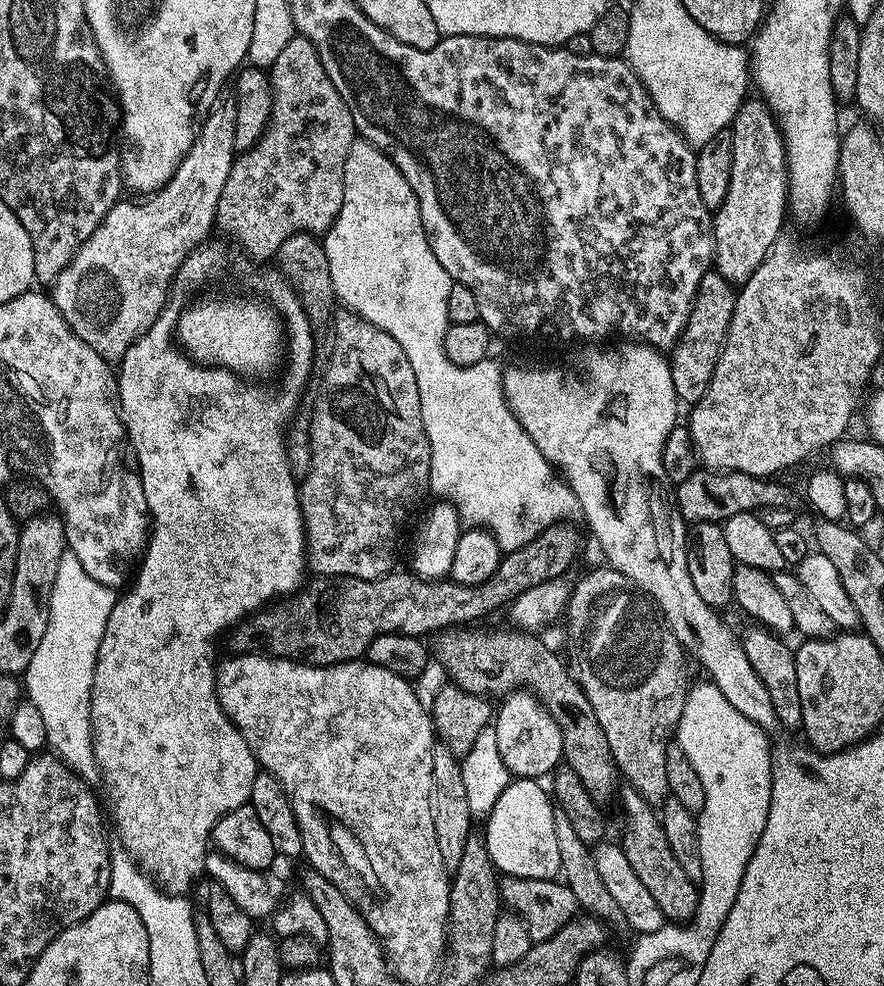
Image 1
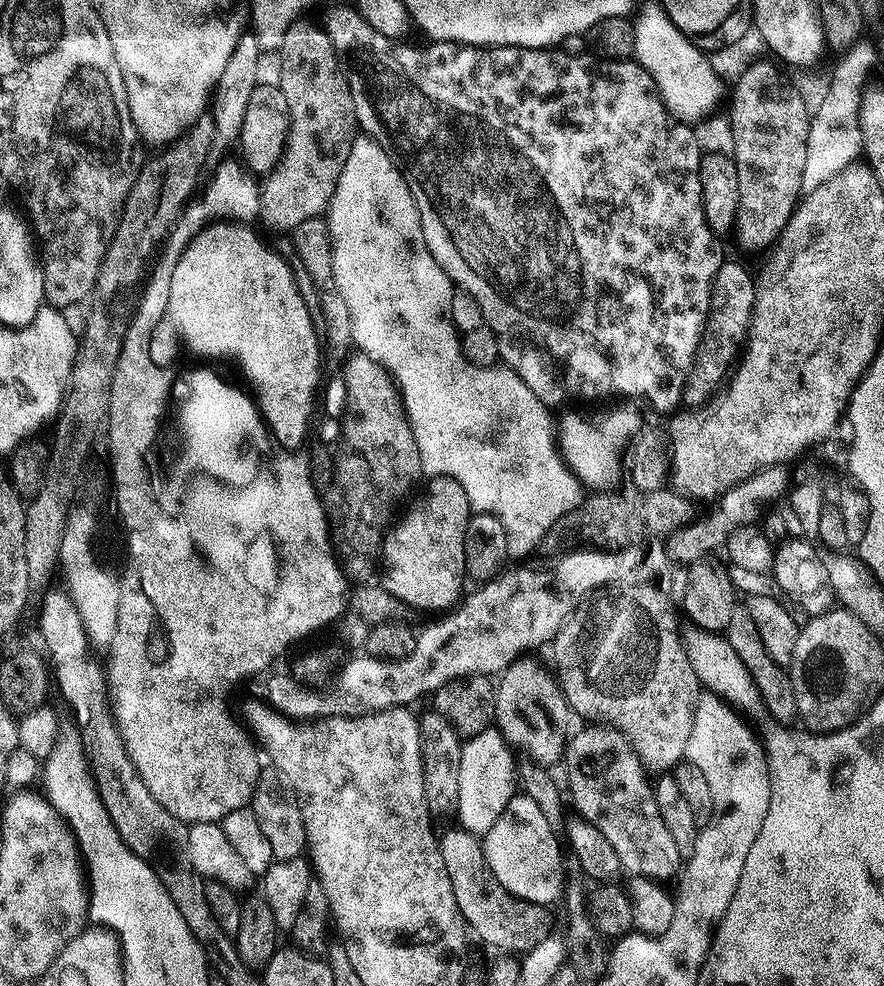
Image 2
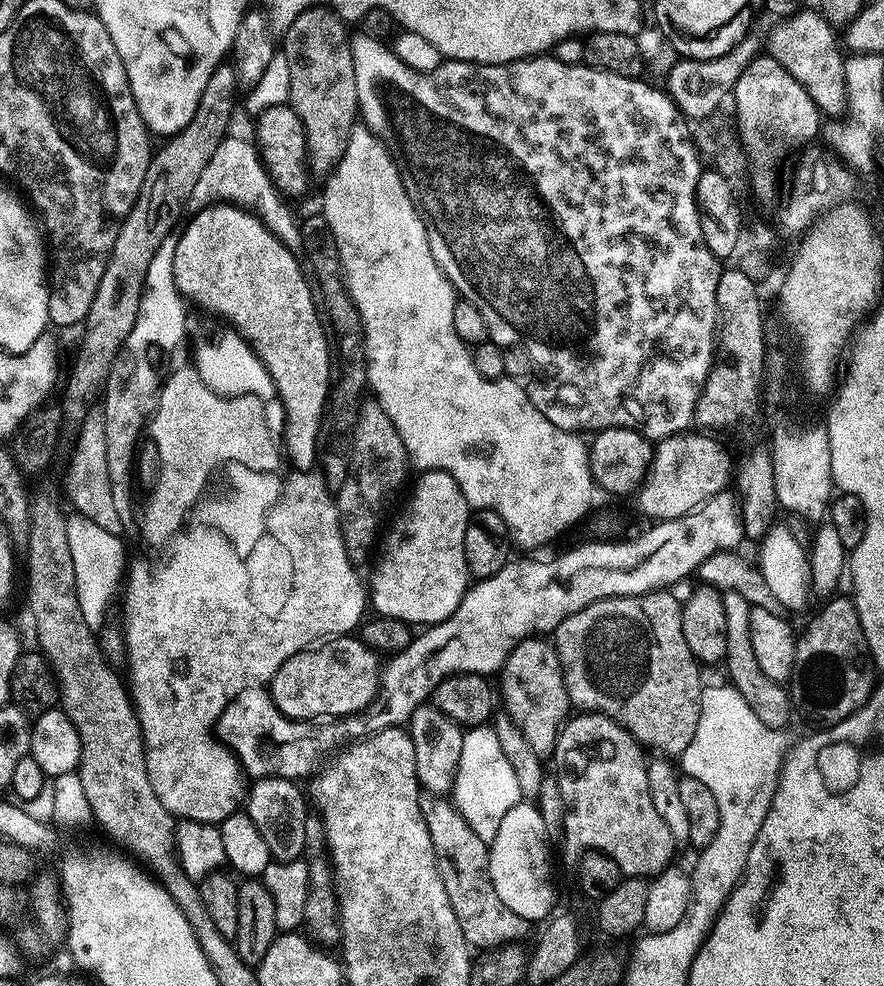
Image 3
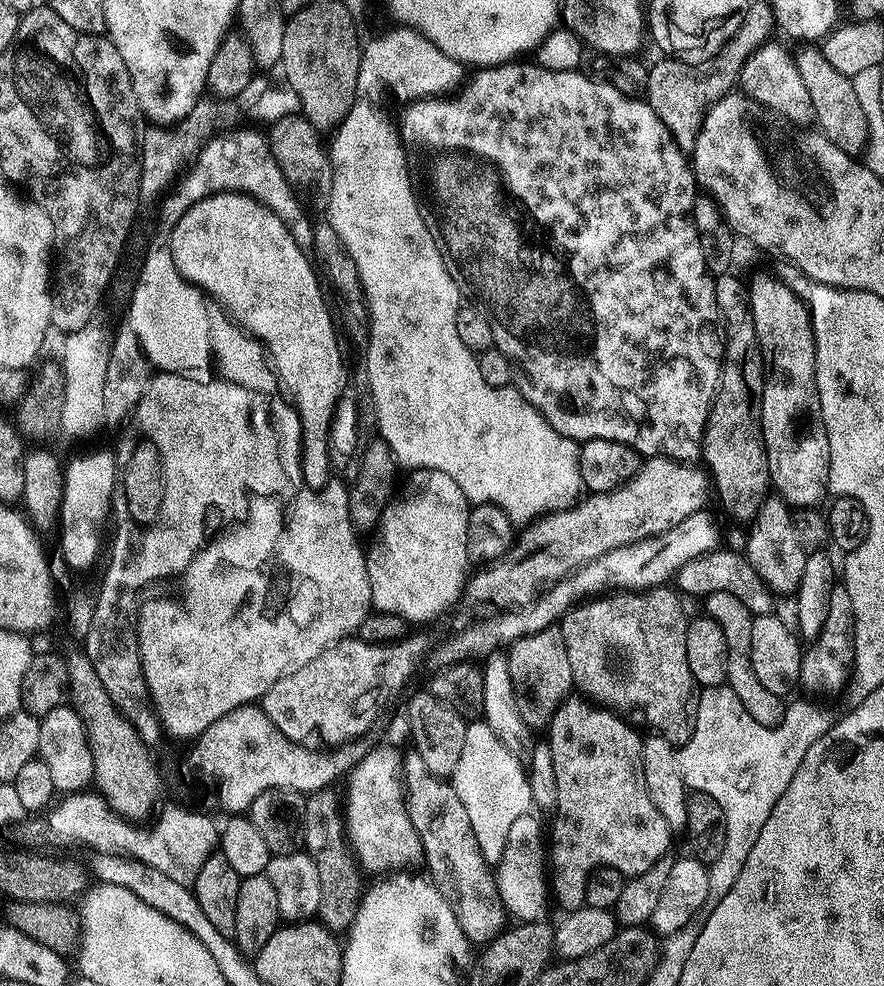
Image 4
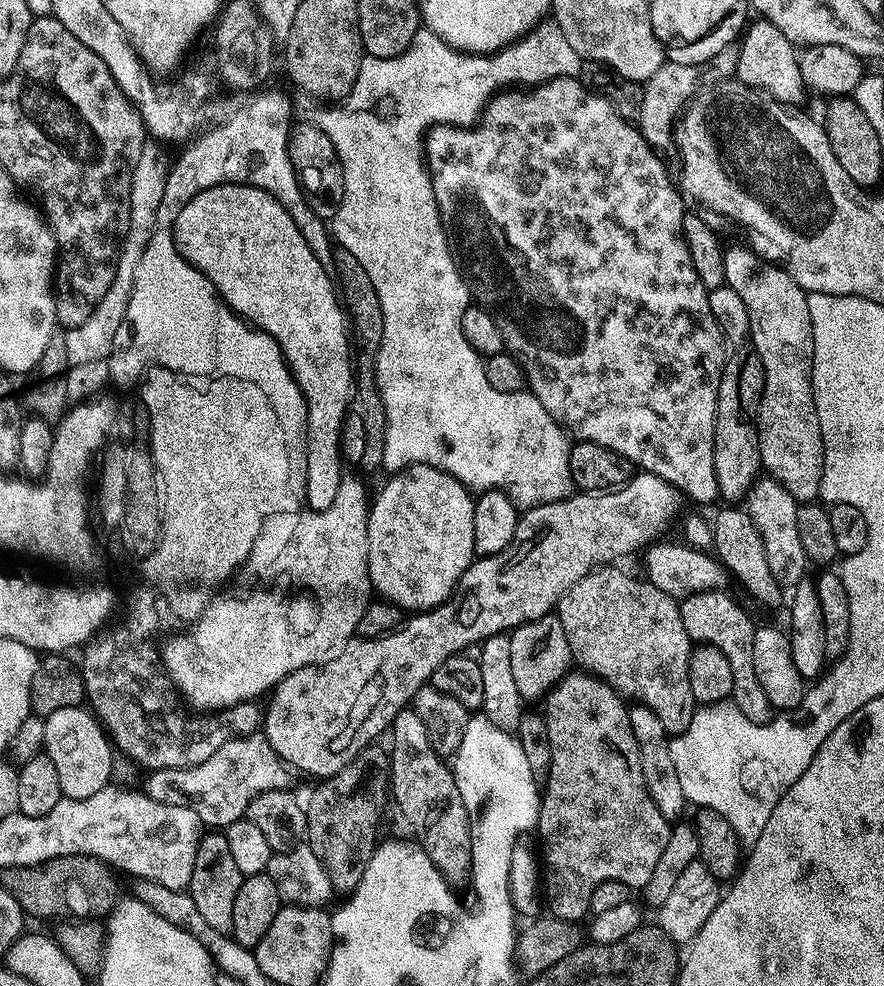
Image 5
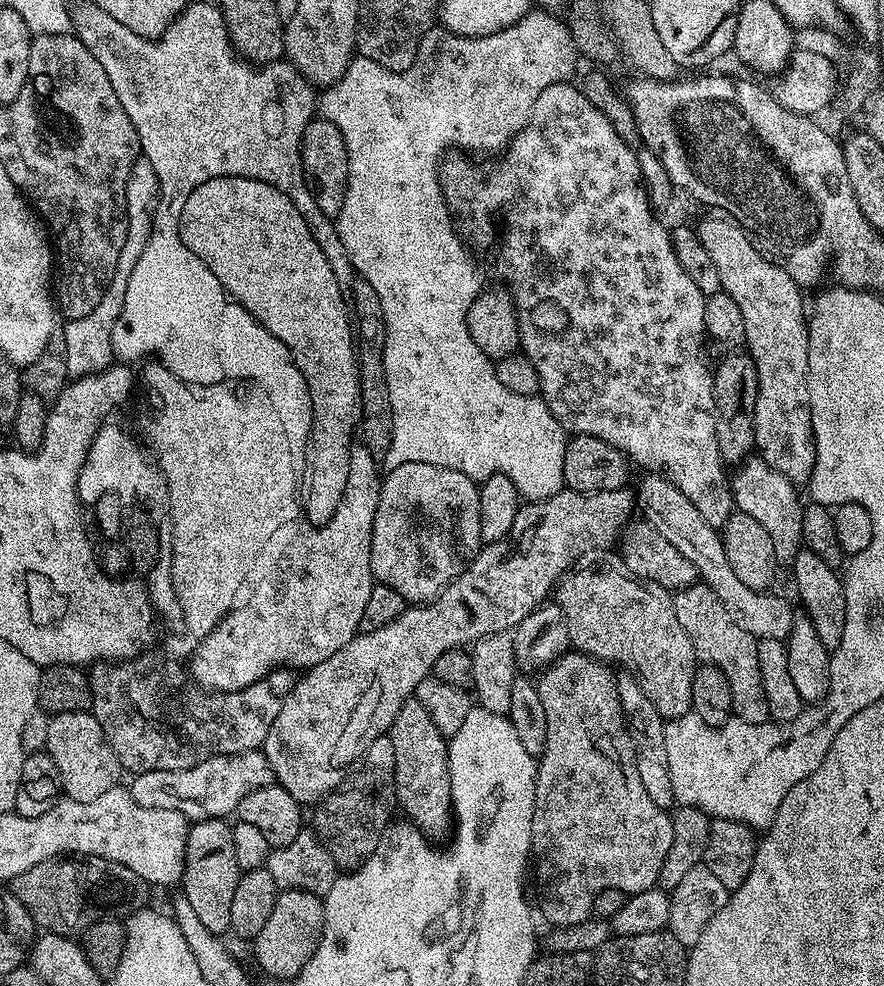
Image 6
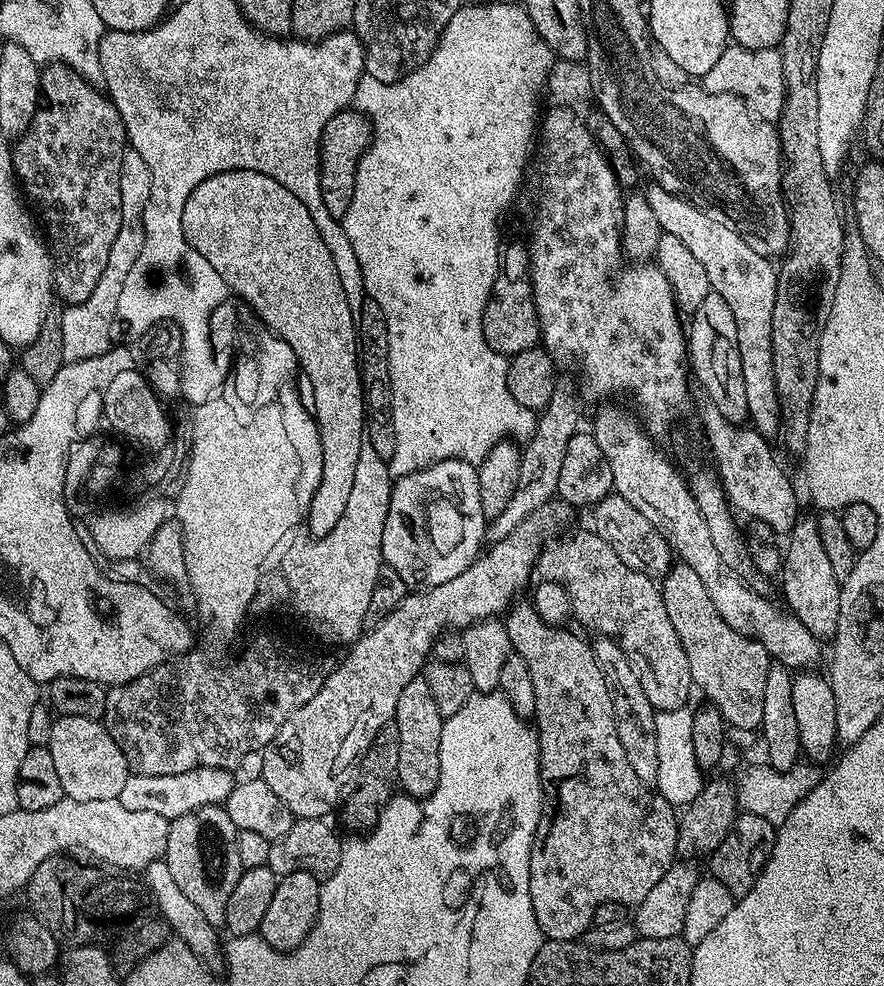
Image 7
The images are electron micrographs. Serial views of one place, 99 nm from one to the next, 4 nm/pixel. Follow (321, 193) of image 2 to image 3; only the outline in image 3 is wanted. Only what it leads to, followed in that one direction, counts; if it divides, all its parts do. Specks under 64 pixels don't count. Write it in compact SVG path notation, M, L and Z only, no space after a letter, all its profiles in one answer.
M308 8L282 33L282 56L288 67L287 103L298 114L306 134L308 166L313 173L330 174L348 145L352 129L357 127L358 90L354 82L354 58L345 21L331 8Z

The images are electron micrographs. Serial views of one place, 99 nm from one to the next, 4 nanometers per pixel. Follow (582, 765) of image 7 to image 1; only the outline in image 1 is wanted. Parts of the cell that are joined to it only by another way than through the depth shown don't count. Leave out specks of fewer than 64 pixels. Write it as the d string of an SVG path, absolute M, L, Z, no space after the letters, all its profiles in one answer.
M625 787L623 791L624 837L619 837L618 843L630 866L634 866L634 874L638 874L642 886L646 886L654 902L658 902L658 910L662 910L665 921L683 922L691 919L699 898L697 881L688 876L682 866L678 866L678 858L674 858L670 842L666 842L657 809L647 804L633 788Z

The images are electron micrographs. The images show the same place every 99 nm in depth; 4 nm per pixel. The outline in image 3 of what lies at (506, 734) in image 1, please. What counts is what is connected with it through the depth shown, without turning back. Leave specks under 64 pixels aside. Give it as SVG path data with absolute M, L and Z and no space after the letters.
M544 638L519 640L506 658L504 667L498 673L498 696L503 711L512 719L514 726L530 742L534 754L548 758L556 751L560 729L570 716L570 705L564 675L558 662L555 643Z

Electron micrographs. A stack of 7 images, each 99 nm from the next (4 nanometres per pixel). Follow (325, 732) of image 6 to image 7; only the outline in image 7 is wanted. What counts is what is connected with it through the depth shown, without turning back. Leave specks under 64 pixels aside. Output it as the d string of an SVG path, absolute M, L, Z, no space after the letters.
M559 498L544 504L533 515L525 518L512 534L493 543L488 548L489 552L487 549L477 556L465 572L458 574L458 578L450 578L450 582L442 582L442 586L413 591L402 602L402 606L398 606L398 610L390 614L390 618L383 620L376 628L367 629L360 639L351 645L341 659L344 661L329 671L322 690L318 690L318 694L314 694L310 702L292 713L262 753L264 765L261 766L259 775L266 782L266 786L270 786L270 790L274 790L274 794L278 794L282 802L286 802L293 817L318 820L327 817L327 812L341 803L340 775L363 757L376 741L376 735L387 724L393 723L402 689L415 676L421 675L424 665L430 659L434 642L449 630L463 630L480 620L490 620L507 613L519 597L516 595L527 586L528 579L534 576L542 541L545 539L544 532L566 523L568 512L570 513L569 505Z

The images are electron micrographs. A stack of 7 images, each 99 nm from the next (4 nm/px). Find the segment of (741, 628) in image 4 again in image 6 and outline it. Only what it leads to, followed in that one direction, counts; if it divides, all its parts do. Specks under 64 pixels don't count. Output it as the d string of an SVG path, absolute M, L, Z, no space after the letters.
M703 582L677 591L672 601L674 614L678 614L678 622L682 625L682 630L686 630L686 638L690 638L694 646L697 661L712 664L722 670L722 674L726 674L726 682L730 682L730 698L735 719L751 724L769 723L766 690L762 686L762 670L758 670L756 637L733 622L722 602L718 602L714 590L710 590Z

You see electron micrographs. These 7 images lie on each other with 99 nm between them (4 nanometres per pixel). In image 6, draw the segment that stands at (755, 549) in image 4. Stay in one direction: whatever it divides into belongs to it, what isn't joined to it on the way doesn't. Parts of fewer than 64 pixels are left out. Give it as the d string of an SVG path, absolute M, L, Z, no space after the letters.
M753 454L731 473L732 498L739 511L750 514L770 534L775 559L784 566L802 551L802 514L804 504L797 485L791 484L778 470L774 470L759 454Z

